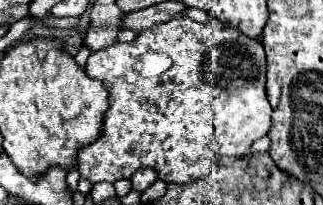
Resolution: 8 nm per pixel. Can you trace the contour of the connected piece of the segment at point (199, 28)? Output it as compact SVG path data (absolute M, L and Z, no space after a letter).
M180 17L180 19L170 19L166 23L158 23L146 31L142 31L134 41L130 43L116 43L112 47L104 47L100 51L94 51L90 57L88 57L88 63L86 63L86 73L94 79L100 79L108 91L108 101L110 101L110 107L104 115L104 125L102 125L102 133L100 137L86 145L86 147L80 147L78 153L76 153L76 159L78 159L78 171L84 179L88 179L90 183L98 183L98 181L108 181L108 183L114 183L118 179L128 179L138 167L152 167L158 177L166 183L188 183L196 177L202 177L206 173L210 173L212 165L218 161L218 157L222 155L230 155L230 157L240 157L244 155L252 143L260 137L264 137L268 131L270 131L270 125L272 125L272 107L266 99L266 53L262 49L262 43L260 39L250 39L246 35L242 35L242 31L238 31L236 27L226 27L226 29L220 29L220 27L212 27L212 25L202 25L198 21L192 21L188 17Z

